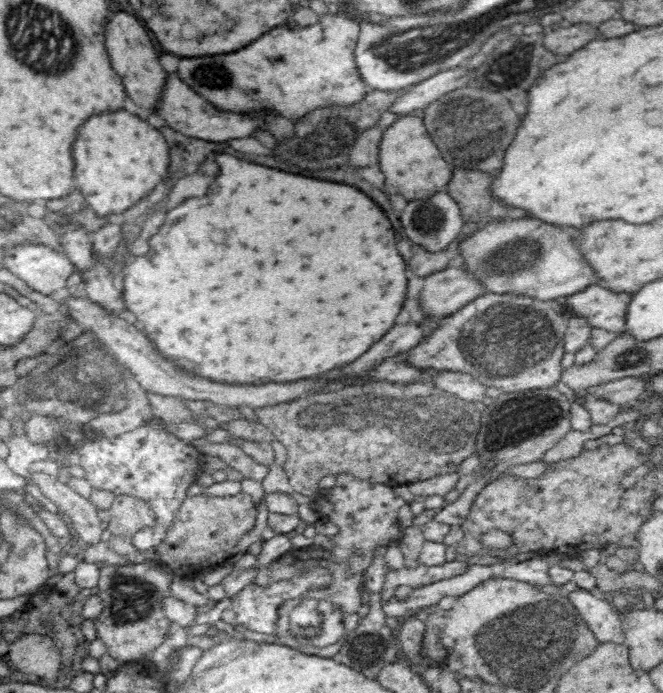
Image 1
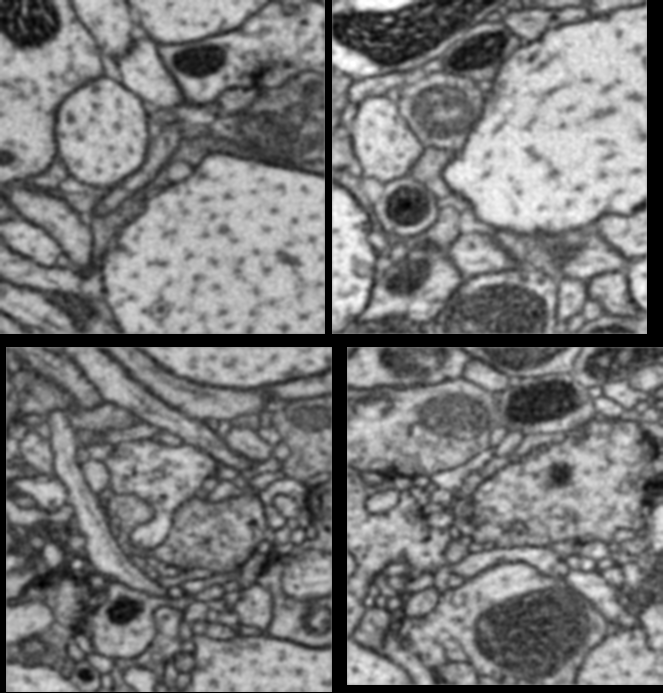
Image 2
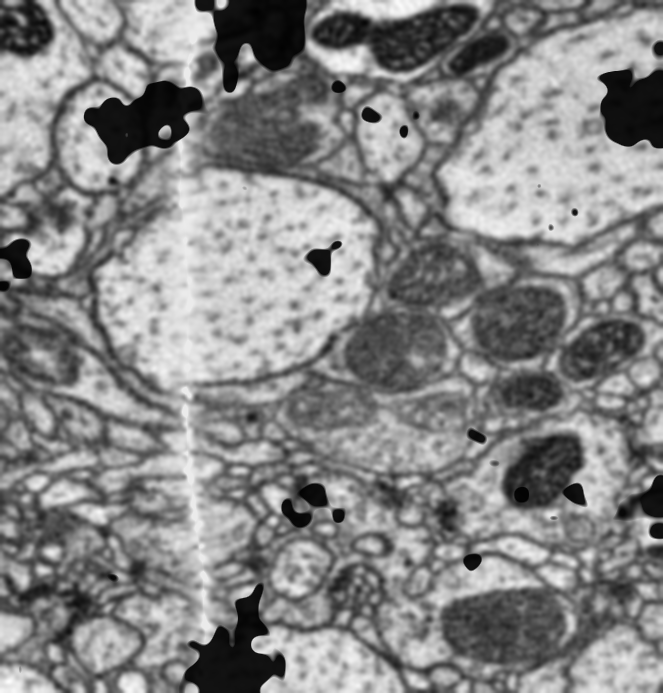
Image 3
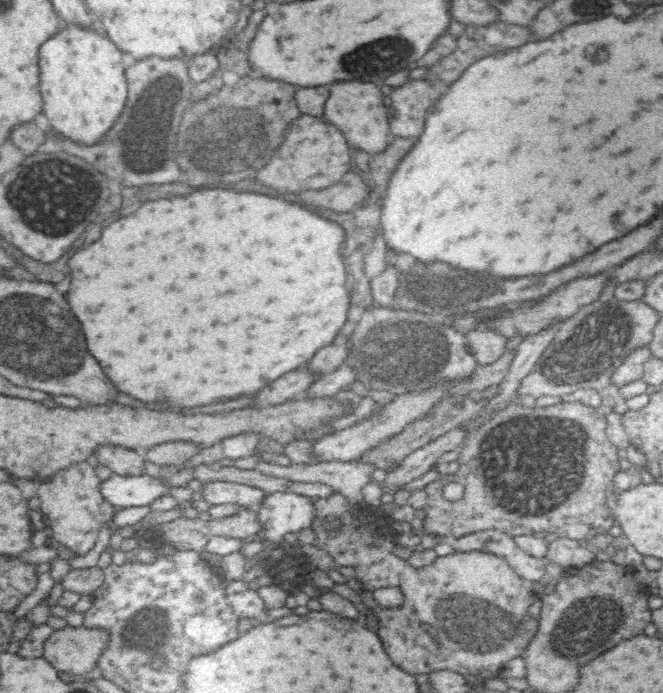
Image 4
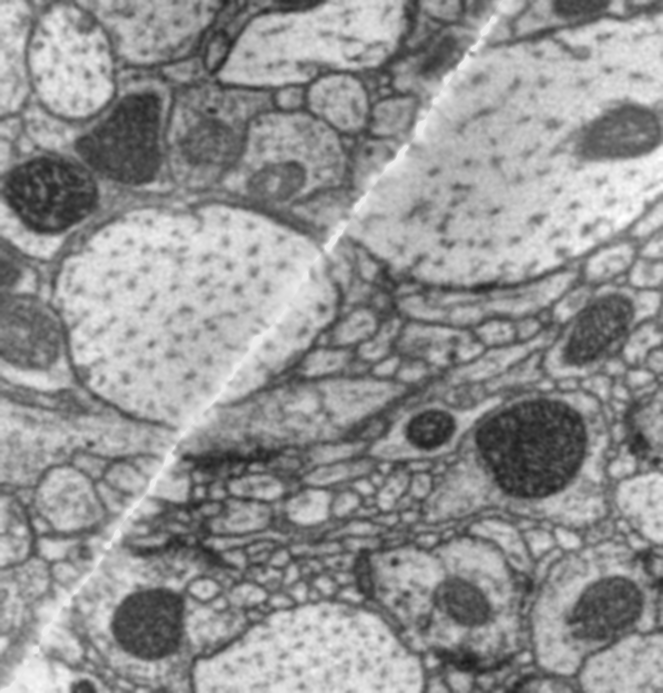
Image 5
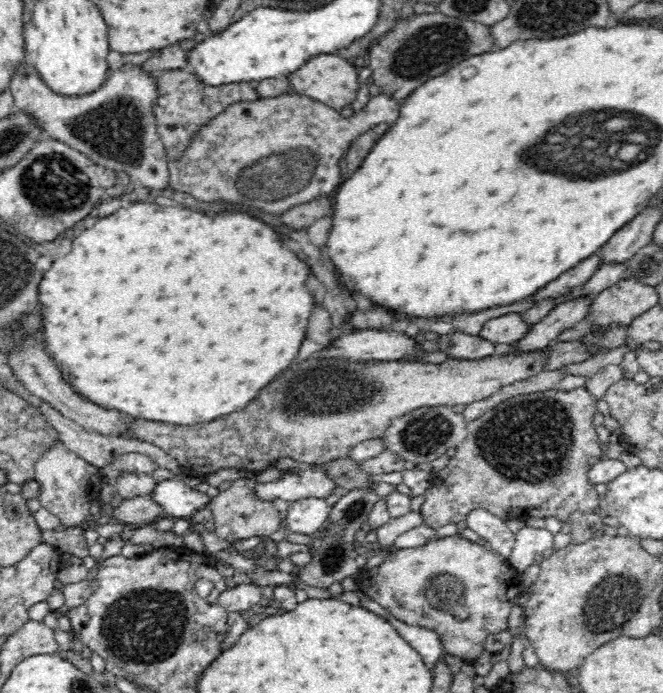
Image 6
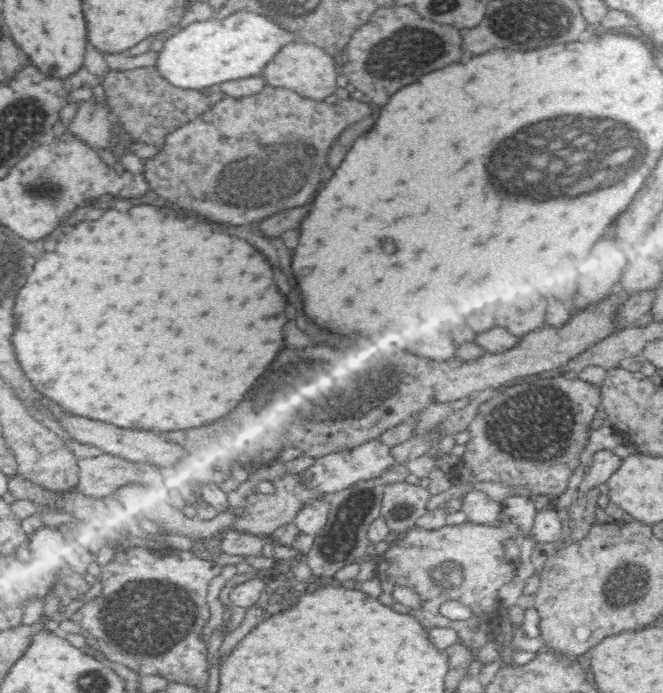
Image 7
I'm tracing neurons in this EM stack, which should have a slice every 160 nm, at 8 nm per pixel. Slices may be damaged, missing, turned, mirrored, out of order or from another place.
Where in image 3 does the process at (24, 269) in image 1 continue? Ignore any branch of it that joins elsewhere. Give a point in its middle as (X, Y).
(51, 251)

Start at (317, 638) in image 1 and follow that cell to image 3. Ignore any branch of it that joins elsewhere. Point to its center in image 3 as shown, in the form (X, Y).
(486, 615)

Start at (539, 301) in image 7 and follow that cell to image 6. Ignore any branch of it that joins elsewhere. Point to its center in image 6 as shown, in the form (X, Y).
(510, 328)

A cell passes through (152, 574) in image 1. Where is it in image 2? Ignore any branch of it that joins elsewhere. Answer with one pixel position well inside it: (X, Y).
(124, 628)

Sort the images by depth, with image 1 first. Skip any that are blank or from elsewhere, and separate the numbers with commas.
1, 2, 3, 4, 5, 6, 7

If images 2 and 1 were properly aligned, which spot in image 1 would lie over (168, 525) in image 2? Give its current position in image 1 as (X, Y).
(163, 526)

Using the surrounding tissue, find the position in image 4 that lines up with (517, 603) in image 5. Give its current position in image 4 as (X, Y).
(513, 608)

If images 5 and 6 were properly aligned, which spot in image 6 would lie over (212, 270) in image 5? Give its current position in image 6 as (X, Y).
(216, 265)

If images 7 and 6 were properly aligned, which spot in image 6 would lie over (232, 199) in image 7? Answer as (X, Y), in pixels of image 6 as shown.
(240, 195)

